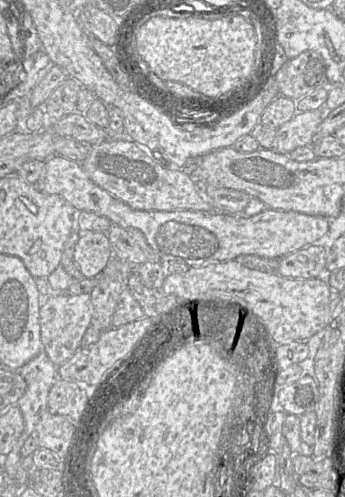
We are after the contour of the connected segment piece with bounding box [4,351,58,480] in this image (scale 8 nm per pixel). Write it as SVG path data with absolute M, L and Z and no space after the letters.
M42 351L19 370L26 381L27 389L16 405L22 412L25 428L15 447L7 455L4 465L5 472L14 480L21 464L21 448L34 432L41 416L48 410L48 395L51 387L58 379L57 369L58 367Z

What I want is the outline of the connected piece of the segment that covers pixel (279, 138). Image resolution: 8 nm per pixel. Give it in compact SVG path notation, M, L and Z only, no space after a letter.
M324 109L297 112L294 117L276 130L275 151L288 154L297 147L309 145L317 132L317 128L324 119Z

